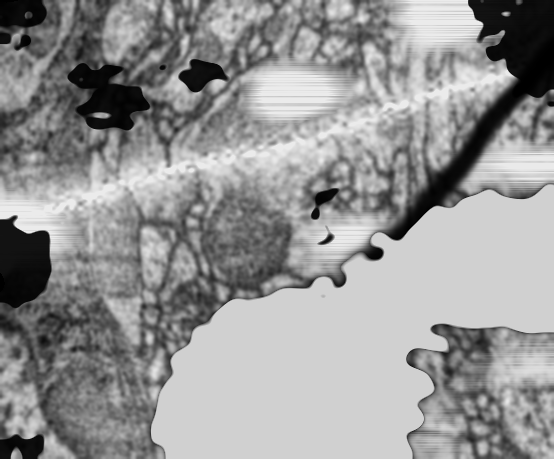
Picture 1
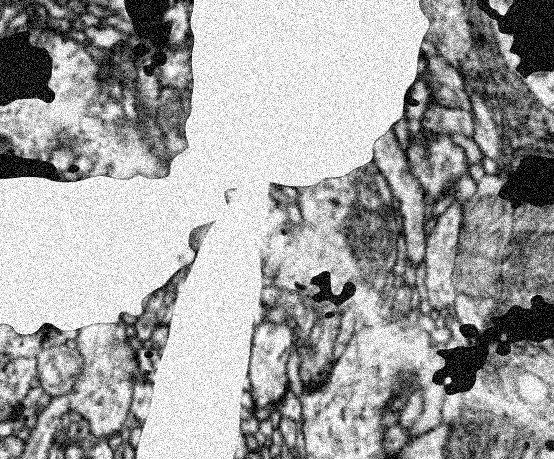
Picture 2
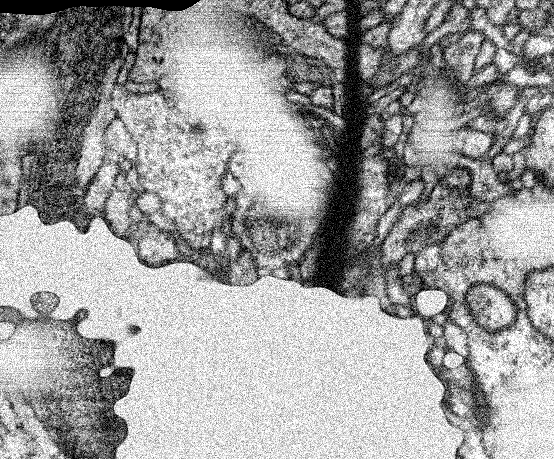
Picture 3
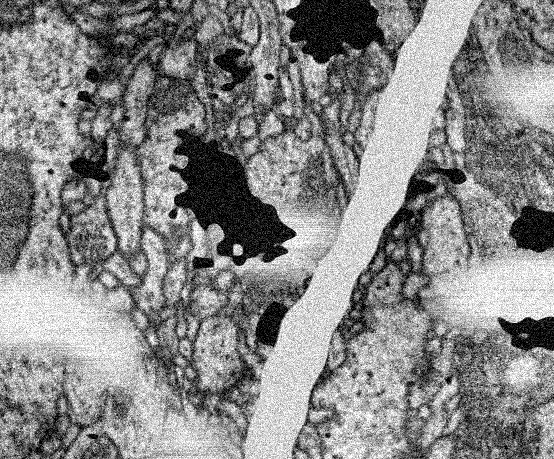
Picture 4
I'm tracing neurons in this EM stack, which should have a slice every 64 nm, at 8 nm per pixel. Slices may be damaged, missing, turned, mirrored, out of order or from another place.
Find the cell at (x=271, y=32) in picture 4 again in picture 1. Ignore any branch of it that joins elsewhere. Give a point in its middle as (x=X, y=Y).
(x=283, y=28)

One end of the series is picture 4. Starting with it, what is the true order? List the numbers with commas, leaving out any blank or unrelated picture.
4, 2, 1, 3

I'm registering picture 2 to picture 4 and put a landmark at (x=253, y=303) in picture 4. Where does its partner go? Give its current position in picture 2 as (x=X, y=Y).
(x=313, y=308)

